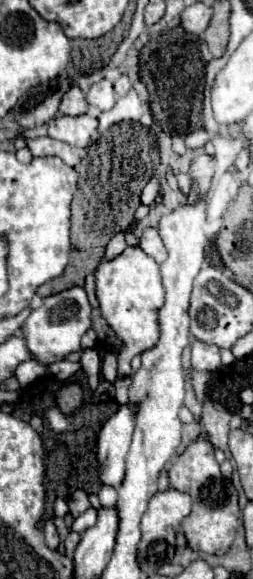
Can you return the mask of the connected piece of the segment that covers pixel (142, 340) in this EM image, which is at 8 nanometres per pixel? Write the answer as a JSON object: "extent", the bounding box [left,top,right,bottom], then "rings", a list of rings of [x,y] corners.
{"extent":[96,247,164,375],"rings":[[[126,247],[122,255],[112,261],[102,261],[96,269],[96,295],[106,323],[122,341],[118,353],[118,375],[130,375],[132,357],[152,349],[160,337],[158,311],[164,305],[164,285],[160,281],[160,267],[140,247]]]}

